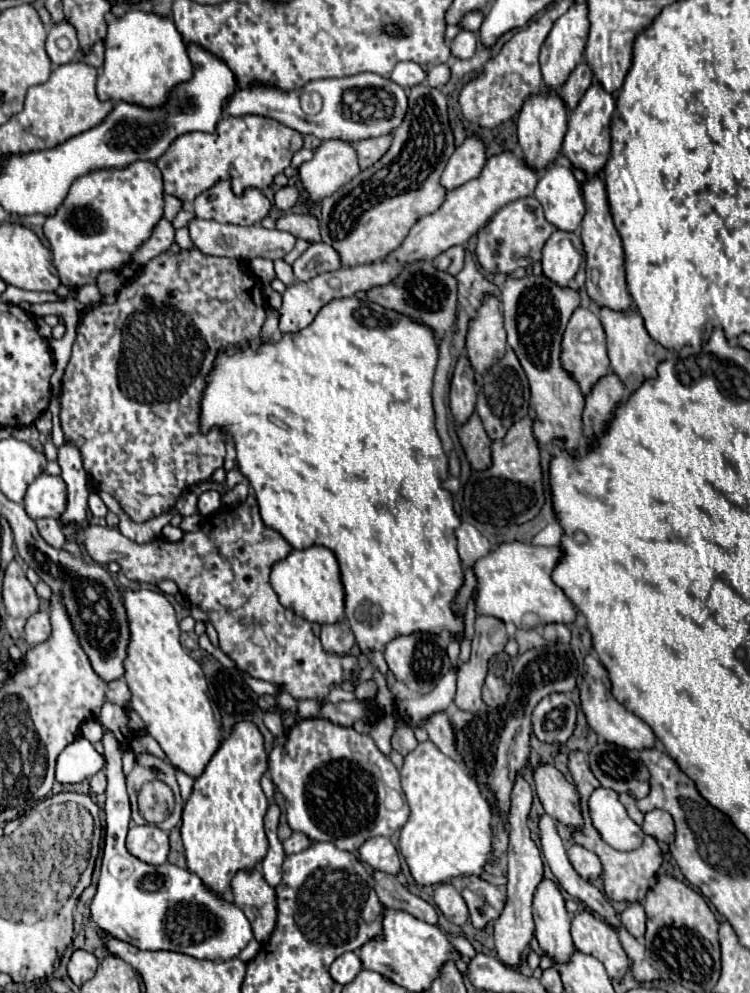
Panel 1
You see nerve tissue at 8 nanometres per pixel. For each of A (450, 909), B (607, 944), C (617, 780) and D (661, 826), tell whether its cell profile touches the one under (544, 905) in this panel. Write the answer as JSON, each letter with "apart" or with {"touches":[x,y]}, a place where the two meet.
{"A":"apart","B":{"touches":[570,932]},"C":"apart","D":"apart"}

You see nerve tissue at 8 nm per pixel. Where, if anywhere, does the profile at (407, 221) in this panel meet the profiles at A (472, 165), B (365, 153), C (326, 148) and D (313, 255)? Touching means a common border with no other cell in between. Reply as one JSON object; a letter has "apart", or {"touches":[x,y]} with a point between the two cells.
{"A":{"touches":[444,170]},"B":{"touches":[382,156]},"C":{"touches":[340,186]},"D":{"touches":[334,249]}}

